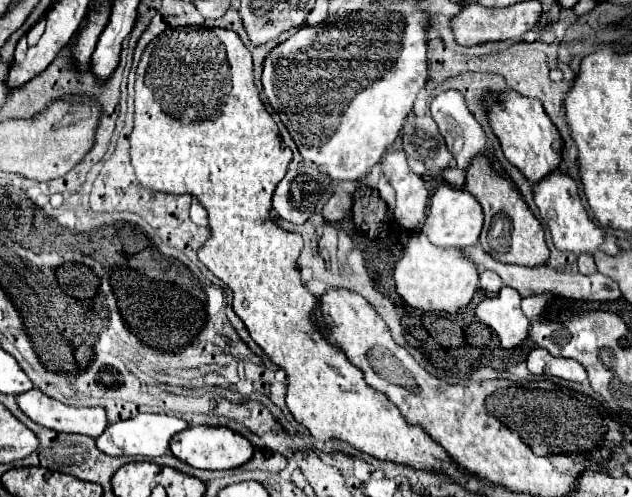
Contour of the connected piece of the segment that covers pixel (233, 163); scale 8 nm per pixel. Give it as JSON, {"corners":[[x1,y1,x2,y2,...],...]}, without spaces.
{"corners":[[177,27,163,31,145,47,137,67,135,127,129,143,131,165,143,187,163,193,191,193,207,207,211,237,199,249,199,261,233,291,233,311,245,323,251,339,265,351,271,363,287,373,285,403,297,423,319,441,339,439,381,461,437,475,447,475,443,463,451,463,471,477,423,427,409,425,385,393,371,389,363,373,337,347,327,343,325,335,315,327,313,309,317,307,317,297,305,289,295,267,303,239,297,233,283,231,269,217,271,195,287,173,291,149,281,141,277,123,259,97,249,49,235,31]]}

